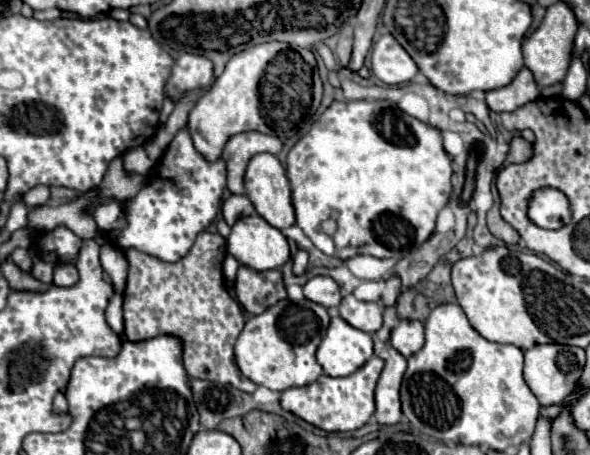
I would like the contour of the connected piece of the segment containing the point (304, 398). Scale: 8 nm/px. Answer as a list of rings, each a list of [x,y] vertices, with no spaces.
[[[373,357],[361,369],[357,369],[349,377],[329,377],[319,375],[317,381],[303,387],[291,387],[281,393],[283,409],[295,413],[307,423],[325,429],[326,432],[347,432],[363,427],[369,417],[375,413],[375,385],[383,371],[383,359]]]

